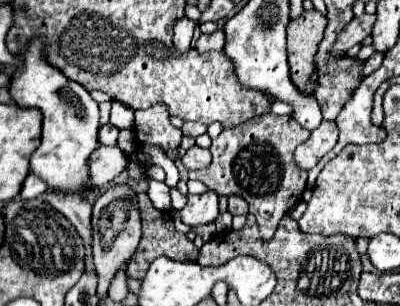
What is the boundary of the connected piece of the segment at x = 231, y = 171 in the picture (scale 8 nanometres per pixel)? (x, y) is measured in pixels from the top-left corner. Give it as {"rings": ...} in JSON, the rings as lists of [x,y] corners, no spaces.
{"rings":[[[274,114],[256,116],[236,128],[222,130],[210,146],[212,164],[190,172],[188,176],[190,180],[204,182],[218,196],[242,196],[250,206],[250,214],[258,220],[260,234],[270,238],[284,214],[300,202],[306,188],[306,172],[294,164],[292,156],[296,146],[308,138],[310,132],[294,120],[276,120]]]}

